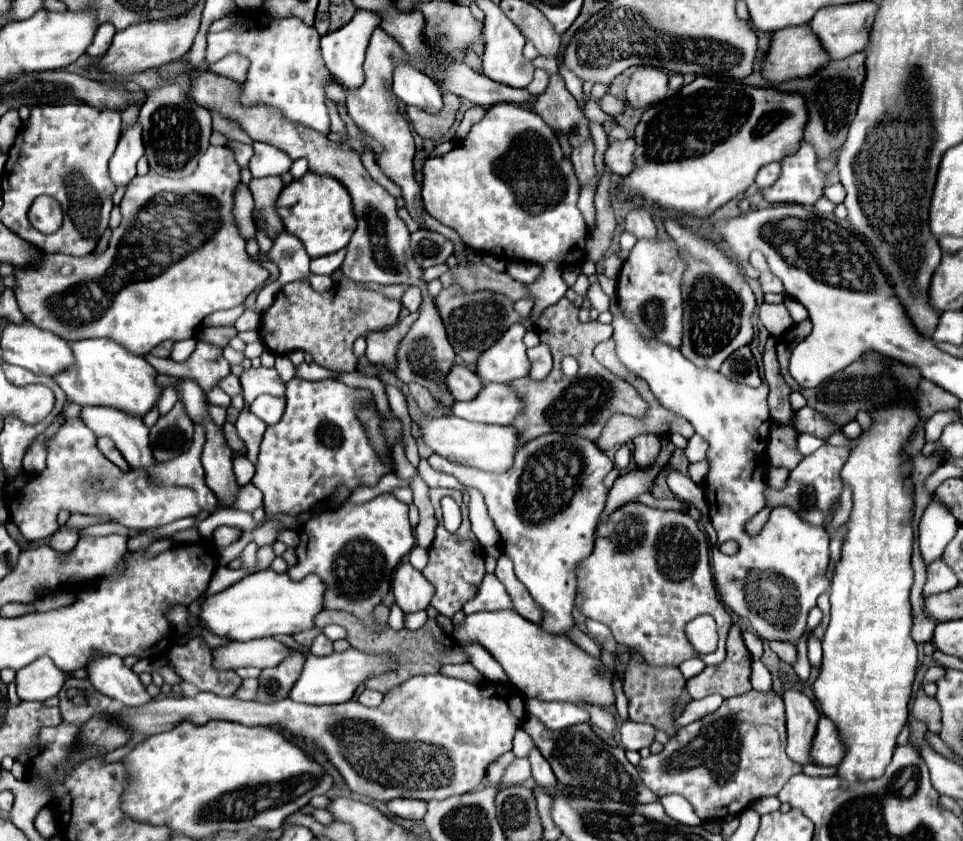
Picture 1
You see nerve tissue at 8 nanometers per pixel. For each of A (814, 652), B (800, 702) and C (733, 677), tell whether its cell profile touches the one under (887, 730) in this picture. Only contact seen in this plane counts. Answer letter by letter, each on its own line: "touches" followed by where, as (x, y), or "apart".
A: touches (821, 654)
B: touches (817, 708)
C: apart

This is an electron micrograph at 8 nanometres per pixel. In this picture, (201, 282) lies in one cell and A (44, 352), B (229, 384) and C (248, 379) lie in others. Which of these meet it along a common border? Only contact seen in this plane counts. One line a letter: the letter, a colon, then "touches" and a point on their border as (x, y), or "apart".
A: touches (47, 331)
B: apart
C: apart

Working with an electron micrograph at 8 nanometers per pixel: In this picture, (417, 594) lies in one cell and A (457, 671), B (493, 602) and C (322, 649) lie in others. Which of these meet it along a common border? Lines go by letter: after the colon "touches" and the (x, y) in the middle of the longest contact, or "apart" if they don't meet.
A: apart
B: apart
C: apart

